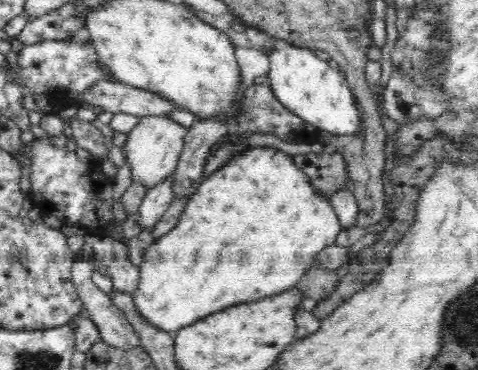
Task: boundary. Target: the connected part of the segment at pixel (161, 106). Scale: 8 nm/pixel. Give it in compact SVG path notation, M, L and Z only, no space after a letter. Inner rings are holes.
M95 81L95 85L82 94L75 97L75 104L89 103L97 105L104 111L111 113L128 113L129 115L167 116L171 111L177 111L173 102L155 95L145 89L129 86L119 81Z

